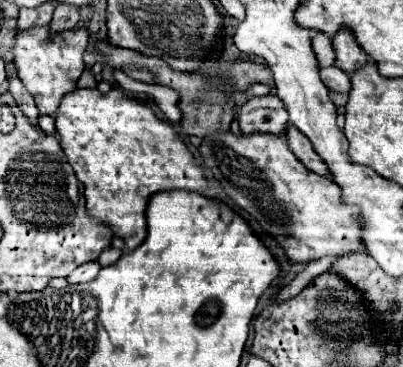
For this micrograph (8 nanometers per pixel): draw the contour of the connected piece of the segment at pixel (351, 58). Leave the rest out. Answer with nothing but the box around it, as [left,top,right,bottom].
[332,27,368,73]

